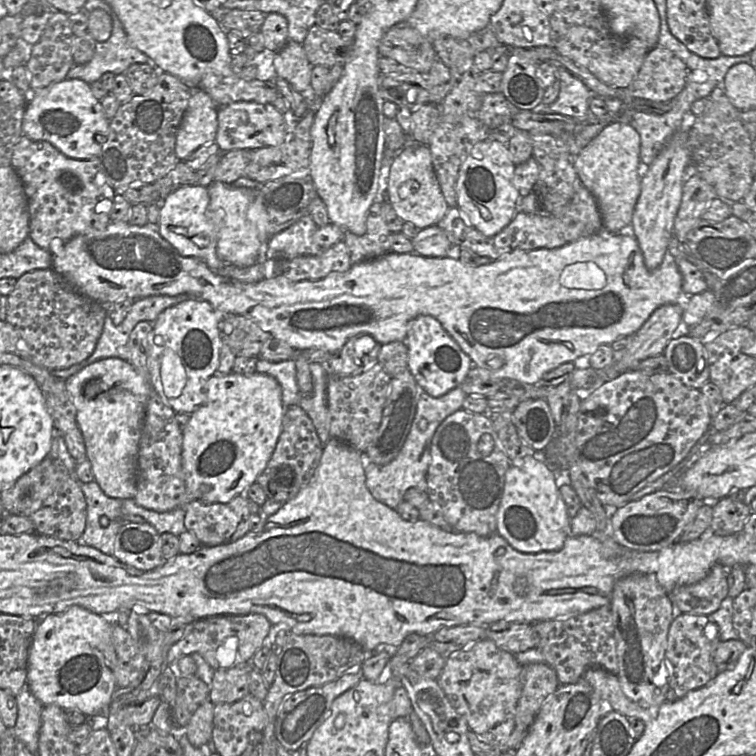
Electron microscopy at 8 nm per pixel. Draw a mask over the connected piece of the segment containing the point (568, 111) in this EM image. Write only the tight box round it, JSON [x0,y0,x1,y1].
[532,66,592,117]

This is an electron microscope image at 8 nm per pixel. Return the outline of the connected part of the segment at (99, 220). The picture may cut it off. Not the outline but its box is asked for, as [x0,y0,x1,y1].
[10,135,115,251]

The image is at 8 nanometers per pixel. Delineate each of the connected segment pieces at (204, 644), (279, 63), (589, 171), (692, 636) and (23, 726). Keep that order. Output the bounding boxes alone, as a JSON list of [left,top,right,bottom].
[[167,614,272,671],[273,40,311,92],[574,123,642,234],[666,614,721,698],[12,685,43,754]]

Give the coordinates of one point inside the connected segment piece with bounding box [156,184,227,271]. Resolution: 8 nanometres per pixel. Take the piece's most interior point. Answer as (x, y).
(183, 222)

